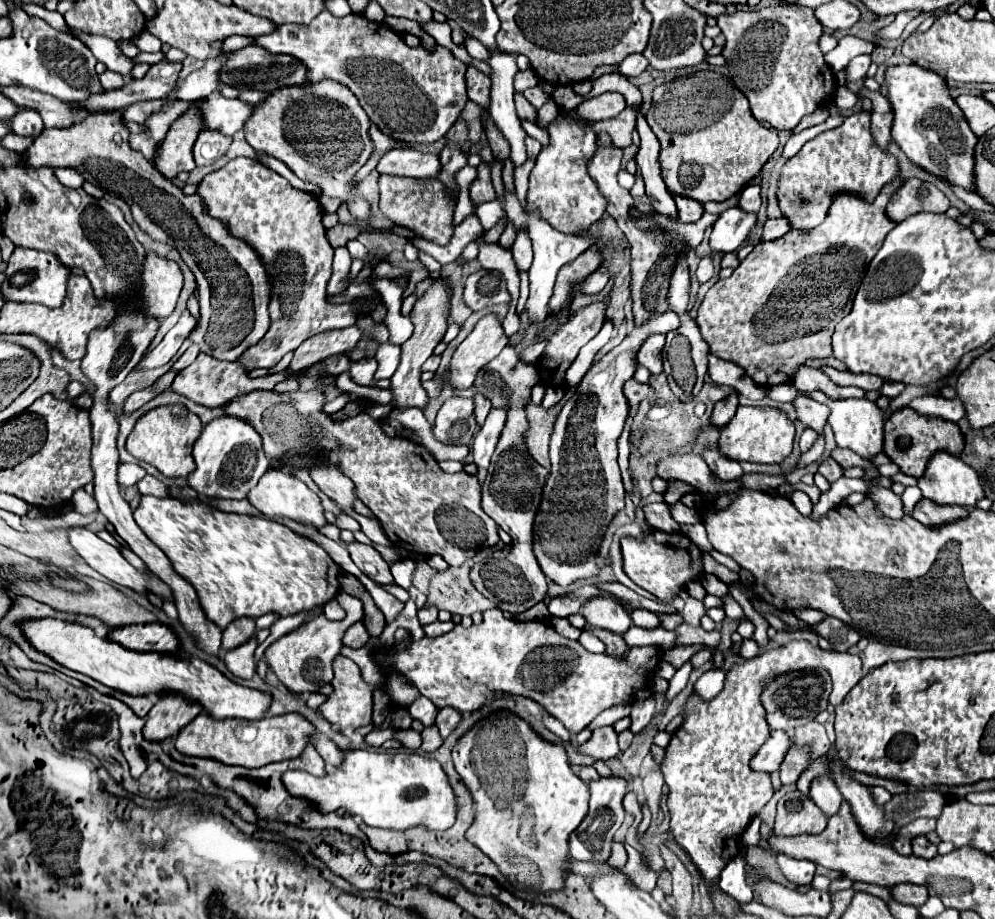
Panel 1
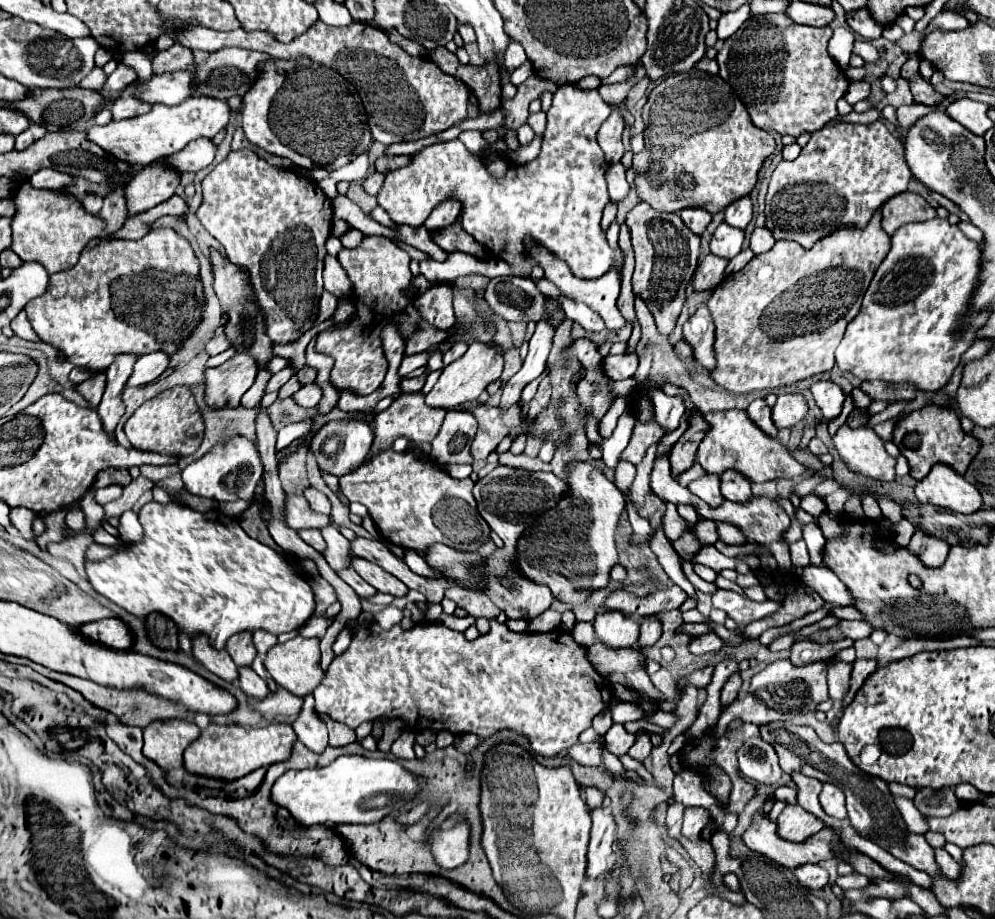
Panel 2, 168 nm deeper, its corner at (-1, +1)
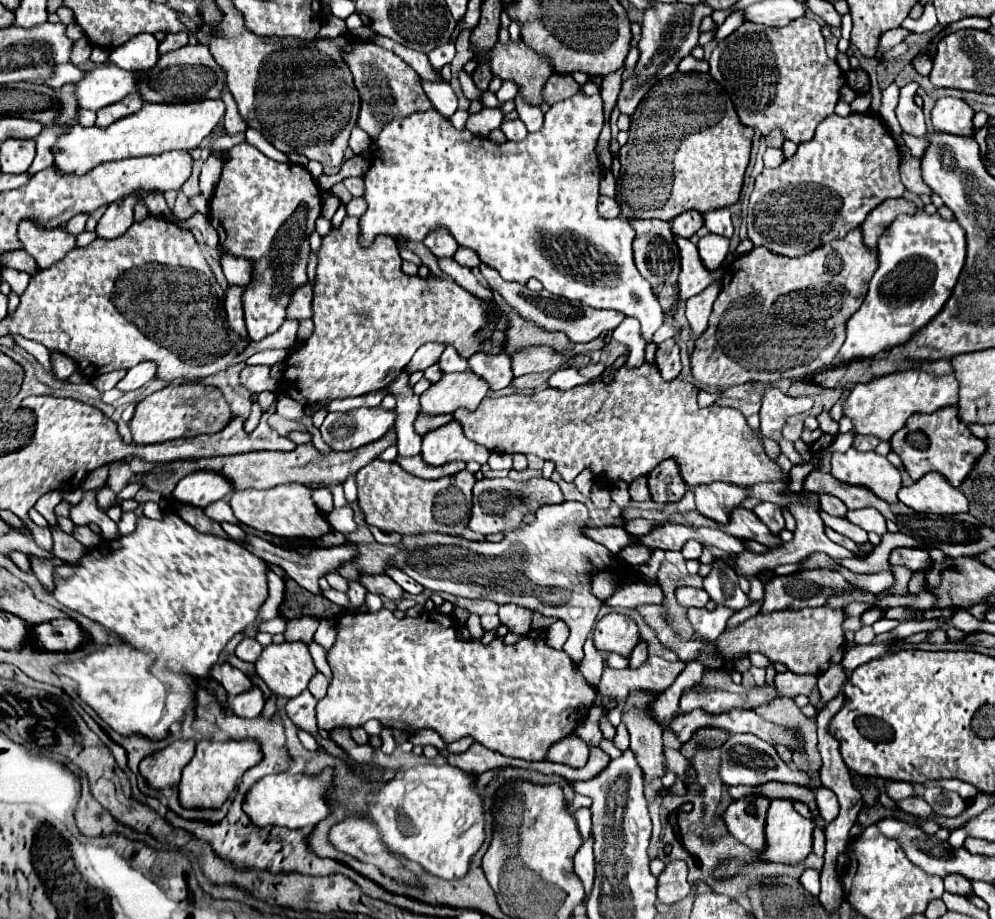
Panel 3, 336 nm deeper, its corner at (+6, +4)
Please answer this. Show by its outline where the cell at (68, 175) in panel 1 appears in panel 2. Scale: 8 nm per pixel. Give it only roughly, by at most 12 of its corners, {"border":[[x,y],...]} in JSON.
{"border":[[38,170],[30,184],[34,188],[64,190],[74,176],[58,170]]}

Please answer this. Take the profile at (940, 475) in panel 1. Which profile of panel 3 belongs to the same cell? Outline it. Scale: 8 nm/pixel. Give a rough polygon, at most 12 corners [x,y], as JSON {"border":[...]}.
{"border":[[939,473],[899,491],[919,513],[967,513],[965,495]]}

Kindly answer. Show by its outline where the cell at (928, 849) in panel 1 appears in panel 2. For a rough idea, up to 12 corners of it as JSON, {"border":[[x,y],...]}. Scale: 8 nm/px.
{"border":[[944,848],[934,850],[936,864],[950,880],[958,878],[960,864]]}

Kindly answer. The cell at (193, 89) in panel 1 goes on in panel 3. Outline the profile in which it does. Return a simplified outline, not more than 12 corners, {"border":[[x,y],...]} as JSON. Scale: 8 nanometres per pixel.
{"border":[[85,69],[73,83],[79,109],[97,111],[137,91],[131,71]]}

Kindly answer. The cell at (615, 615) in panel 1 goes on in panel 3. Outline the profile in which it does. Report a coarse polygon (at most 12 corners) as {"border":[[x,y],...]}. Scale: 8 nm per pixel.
{"border":[[609,613],[595,623],[599,651],[629,657],[639,643],[631,617]]}

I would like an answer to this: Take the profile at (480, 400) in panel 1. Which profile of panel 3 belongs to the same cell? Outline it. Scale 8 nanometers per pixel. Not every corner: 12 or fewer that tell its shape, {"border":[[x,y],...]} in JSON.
{"border":[[479,353],[467,361],[493,391],[513,381],[511,357]]}

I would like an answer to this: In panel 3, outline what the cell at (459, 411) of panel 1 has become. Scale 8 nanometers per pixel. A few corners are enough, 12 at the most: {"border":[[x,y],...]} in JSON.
{"border":[[457,421],[423,437],[421,457],[487,463],[491,451],[465,439]]}

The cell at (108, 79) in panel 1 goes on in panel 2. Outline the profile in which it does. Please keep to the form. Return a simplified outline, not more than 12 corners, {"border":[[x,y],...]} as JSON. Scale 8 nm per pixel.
{"border":[[102,68],[94,70],[80,82],[82,88],[100,90],[108,76]]}

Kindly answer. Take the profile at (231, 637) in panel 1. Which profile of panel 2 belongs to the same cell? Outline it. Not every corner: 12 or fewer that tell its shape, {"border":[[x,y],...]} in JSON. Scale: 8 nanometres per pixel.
{"border":[[234,634],[226,650],[238,666],[250,666],[256,648],[252,634]]}

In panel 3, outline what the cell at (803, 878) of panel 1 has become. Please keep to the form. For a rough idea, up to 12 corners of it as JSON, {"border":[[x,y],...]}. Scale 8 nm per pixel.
{"border":[[807,869],[801,875],[801,885],[819,897],[819,871]]}

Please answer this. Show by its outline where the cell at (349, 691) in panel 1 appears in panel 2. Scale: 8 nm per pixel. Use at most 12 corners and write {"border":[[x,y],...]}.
{"border":[[366,622],[314,690],[556,756],[612,700],[564,628]]}

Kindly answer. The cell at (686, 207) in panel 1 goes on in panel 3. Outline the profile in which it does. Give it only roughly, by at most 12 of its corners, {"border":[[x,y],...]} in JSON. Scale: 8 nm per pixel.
{"border":[[685,211],[671,221],[671,231],[691,237],[703,227],[703,215]]}

